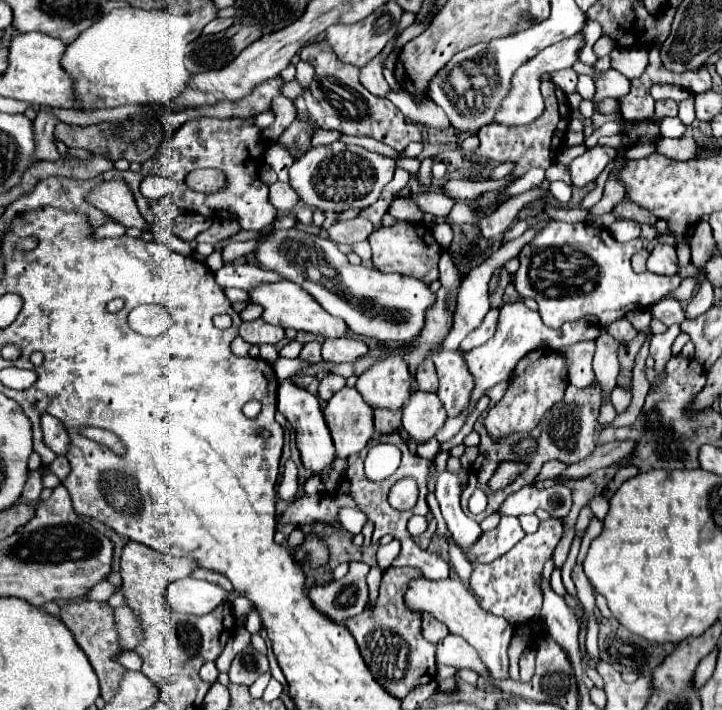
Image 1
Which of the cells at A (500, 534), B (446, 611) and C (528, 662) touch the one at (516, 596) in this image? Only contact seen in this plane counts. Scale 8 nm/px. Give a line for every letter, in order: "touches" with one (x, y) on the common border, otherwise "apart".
A: touches (501, 555)
B: touches (478, 601)
C: apart

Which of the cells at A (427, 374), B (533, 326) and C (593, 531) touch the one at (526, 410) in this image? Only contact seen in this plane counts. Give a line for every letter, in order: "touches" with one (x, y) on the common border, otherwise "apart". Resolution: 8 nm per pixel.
A: apart
B: touches (527, 353)
C: apart

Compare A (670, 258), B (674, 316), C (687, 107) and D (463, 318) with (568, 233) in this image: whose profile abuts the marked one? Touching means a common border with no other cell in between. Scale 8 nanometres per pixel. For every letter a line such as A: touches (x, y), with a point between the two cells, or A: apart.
A: touches (661, 274)
B: touches (658, 301)
C: apart
D: touches (533, 238)

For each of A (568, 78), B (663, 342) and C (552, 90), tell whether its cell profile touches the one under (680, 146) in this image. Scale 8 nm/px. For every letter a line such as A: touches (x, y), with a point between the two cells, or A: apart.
A: apart
B: apart
C: apart

